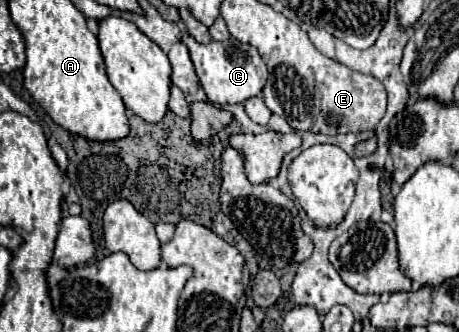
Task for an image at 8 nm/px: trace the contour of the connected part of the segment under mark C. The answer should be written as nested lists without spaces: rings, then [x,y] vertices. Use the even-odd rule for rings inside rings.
[[[185,36],[183,42],[189,48],[191,60],[195,64],[195,72],[201,80],[201,86],[203,86],[209,102],[225,106],[225,104],[245,102],[247,98],[261,94],[265,80],[267,80],[267,66],[251,44],[243,44],[235,38],[223,40],[223,42],[211,40],[209,44],[199,44],[191,36]]]

